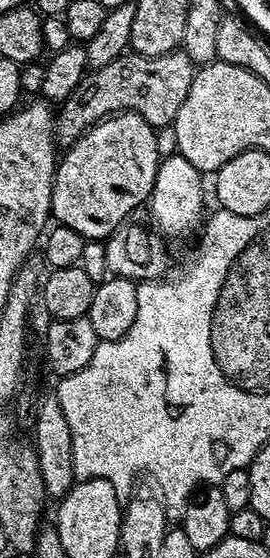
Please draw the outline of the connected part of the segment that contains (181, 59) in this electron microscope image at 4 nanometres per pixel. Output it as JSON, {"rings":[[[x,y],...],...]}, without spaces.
{"rings":[[[183,50],[178,51],[170,51],[169,53],[165,53],[164,55],[158,55],[157,57],[149,57],[148,55],[137,55],[134,53],[128,53],[122,55],[121,57],[117,57],[117,61],[109,61],[109,65],[103,65],[101,67],[97,67],[86,72],[86,75],[80,81],[80,84],[77,85],[76,91],[72,93],[71,96],[65,101],[61,103],[61,106],[58,108],[56,117],[55,117],[55,141],[56,144],[60,148],[66,149],[68,147],[72,147],[74,143],[79,140],[86,133],[90,127],[95,127],[97,124],[101,122],[102,119],[107,119],[111,115],[119,115],[122,111],[135,111],[141,117],[145,117],[145,121],[149,121],[149,125],[153,128],[160,127],[170,127],[174,124],[175,118],[177,117],[177,113],[181,109],[181,101],[185,101],[185,97],[189,93],[189,85],[193,81],[193,77],[195,76],[195,72],[197,70],[197,65],[195,62],[184,53]]]}

